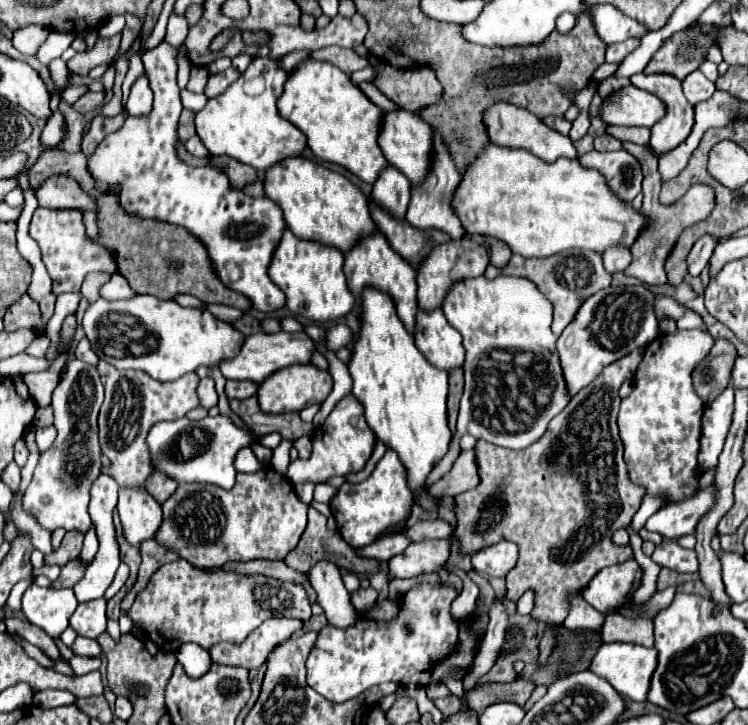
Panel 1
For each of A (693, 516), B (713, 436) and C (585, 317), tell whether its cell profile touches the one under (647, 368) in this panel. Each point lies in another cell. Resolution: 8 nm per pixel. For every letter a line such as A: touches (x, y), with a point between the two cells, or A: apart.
A: touches (682, 500)
B: touches (699, 439)
C: touches (651, 341)

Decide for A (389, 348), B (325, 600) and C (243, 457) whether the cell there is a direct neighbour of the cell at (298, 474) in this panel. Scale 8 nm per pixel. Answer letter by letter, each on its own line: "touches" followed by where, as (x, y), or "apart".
A: touches (364, 416)
B: apart
C: apart

